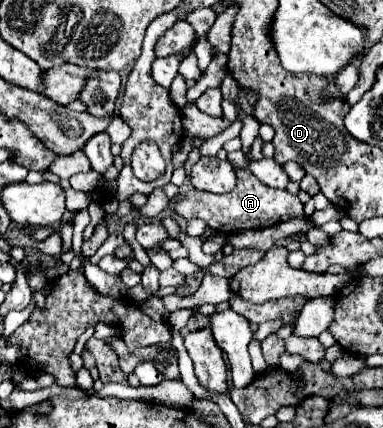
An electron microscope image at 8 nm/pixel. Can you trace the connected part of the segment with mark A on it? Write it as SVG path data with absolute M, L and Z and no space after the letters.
M236 168L236 172L238 172L238 184L232 192L226 194L212 194L202 190L184 192L178 198L178 202L172 204L174 212L180 214L184 220L202 218L214 232L224 236L250 228L276 226L278 222L286 222L292 218L304 218L304 204L298 200L298 196L292 196L286 190L272 190L264 186L250 170Z

